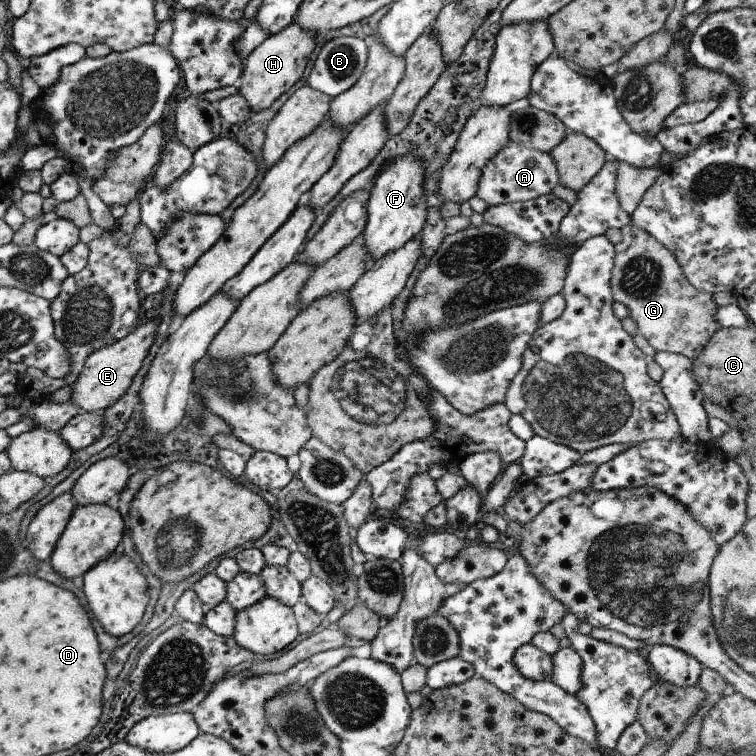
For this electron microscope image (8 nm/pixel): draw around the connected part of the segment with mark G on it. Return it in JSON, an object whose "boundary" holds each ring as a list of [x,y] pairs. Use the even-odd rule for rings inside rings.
{"boundary":[[[631,224],[622,226],[620,230],[621,241],[614,245],[613,268],[610,272],[610,292],[613,301],[621,302],[627,308],[629,318],[637,326],[637,334],[645,338],[655,351],[667,351],[695,360],[705,348],[705,343],[709,342],[709,338],[719,328],[715,320],[717,306],[713,302],[713,295],[693,288],[683,276],[673,254],[650,234]]]}

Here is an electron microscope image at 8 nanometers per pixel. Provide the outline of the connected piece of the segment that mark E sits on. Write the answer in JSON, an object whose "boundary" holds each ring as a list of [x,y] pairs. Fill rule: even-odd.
{"boundary":[[[158,317],[146,320],[135,326],[133,332],[130,332],[125,338],[89,354],[85,358],[75,384],[71,385],[71,404],[77,406],[80,412],[100,412],[117,402],[117,399],[121,398],[121,395],[129,388],[131,379],[137,374],[137,370],[141,368],[149,347],[155,340],[157,326],[159,326]]]}

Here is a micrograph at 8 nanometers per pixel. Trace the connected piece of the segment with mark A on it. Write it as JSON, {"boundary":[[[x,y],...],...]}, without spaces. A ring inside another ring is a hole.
{"boundary":[[[509,141],[505,148],[497,152],[497,156],[489,159],[489,164],[485,164],[485,168],[481,168],[476,195],[489,207],[533,200],[537,196],[549,194],[557,184],[559,174],[549,153],[525,148],[521,144]]]}

